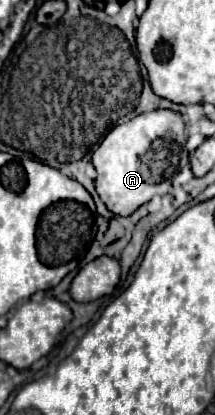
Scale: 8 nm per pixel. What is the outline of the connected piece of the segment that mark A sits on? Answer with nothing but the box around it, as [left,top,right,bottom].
[92,110,186,216]

